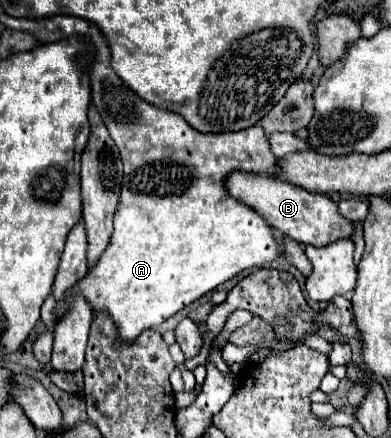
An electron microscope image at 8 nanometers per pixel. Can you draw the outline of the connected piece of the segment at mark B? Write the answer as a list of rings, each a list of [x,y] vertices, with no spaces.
[[[233,171],[225,183],[227,183],[227,191],[235,199],[241,199],[245,205],[253,207],[257,213],[265,217],[265,221],[271,227],[279,229],[285,237],[291,237],[297,243],[323,247],[339,239],[351,239],[351,235],[355,233],[353,221],[345,219],[339,213],[337,203],[331,201],[325,193],[311,193],[299,185],[281,181],[277,177],[239,173],[239,171]]]

